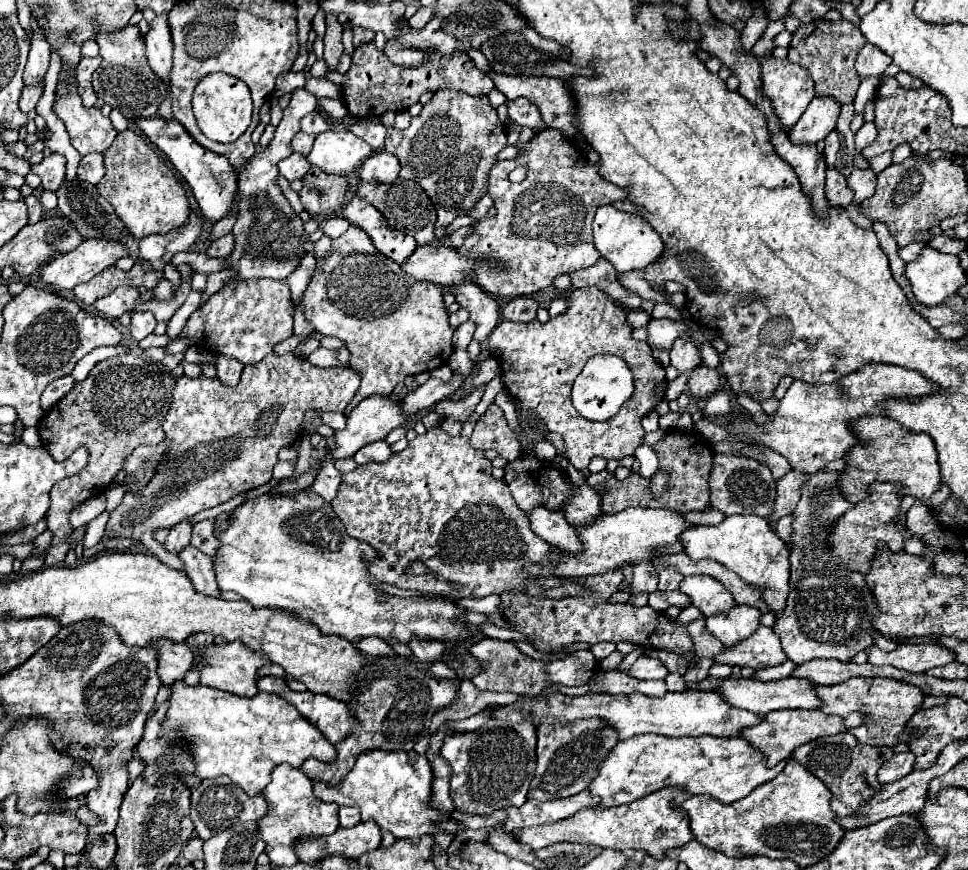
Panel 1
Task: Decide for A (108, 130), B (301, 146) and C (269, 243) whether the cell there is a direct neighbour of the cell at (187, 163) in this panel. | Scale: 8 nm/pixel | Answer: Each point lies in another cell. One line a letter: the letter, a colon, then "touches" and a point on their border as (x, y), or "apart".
A: apart
B: apart
C: touches (237, 183)

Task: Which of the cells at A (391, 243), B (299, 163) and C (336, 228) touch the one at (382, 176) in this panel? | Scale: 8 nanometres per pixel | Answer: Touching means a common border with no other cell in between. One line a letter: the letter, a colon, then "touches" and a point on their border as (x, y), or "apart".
A: apart
B: apart
C: apart

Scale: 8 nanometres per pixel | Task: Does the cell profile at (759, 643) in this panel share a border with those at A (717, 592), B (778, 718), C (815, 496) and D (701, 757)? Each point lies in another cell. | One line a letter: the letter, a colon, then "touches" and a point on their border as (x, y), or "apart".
A: apart
B: apart
C: touches (780, 642)
D: apart

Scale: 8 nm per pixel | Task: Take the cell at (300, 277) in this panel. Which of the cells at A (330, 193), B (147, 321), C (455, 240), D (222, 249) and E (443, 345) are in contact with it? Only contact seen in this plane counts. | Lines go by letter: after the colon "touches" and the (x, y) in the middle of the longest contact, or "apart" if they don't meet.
A: apart
B: apart
C: apart
D: apart
E: touches (308, 282)

